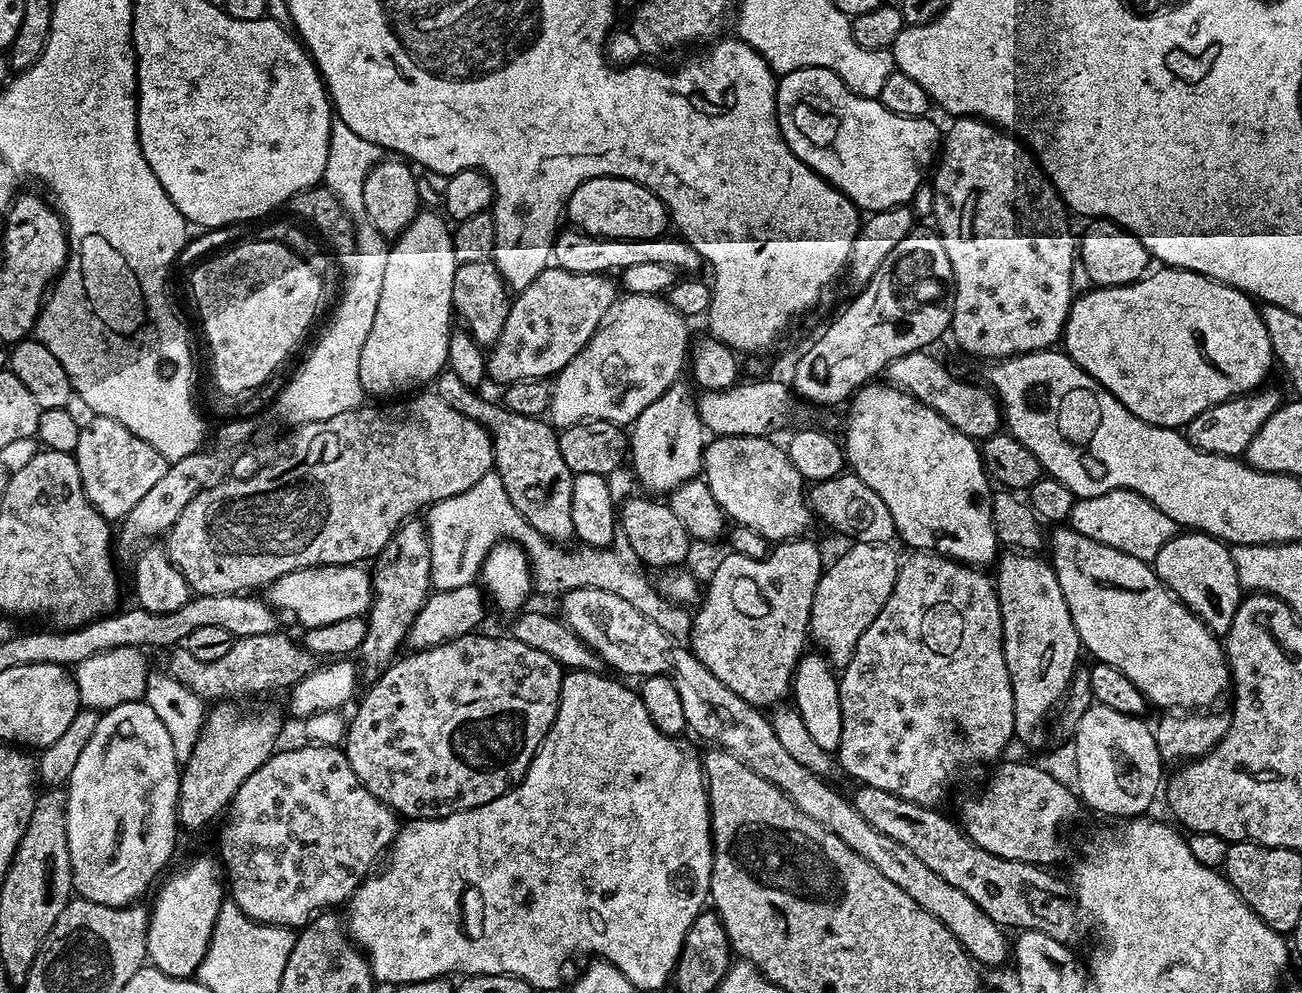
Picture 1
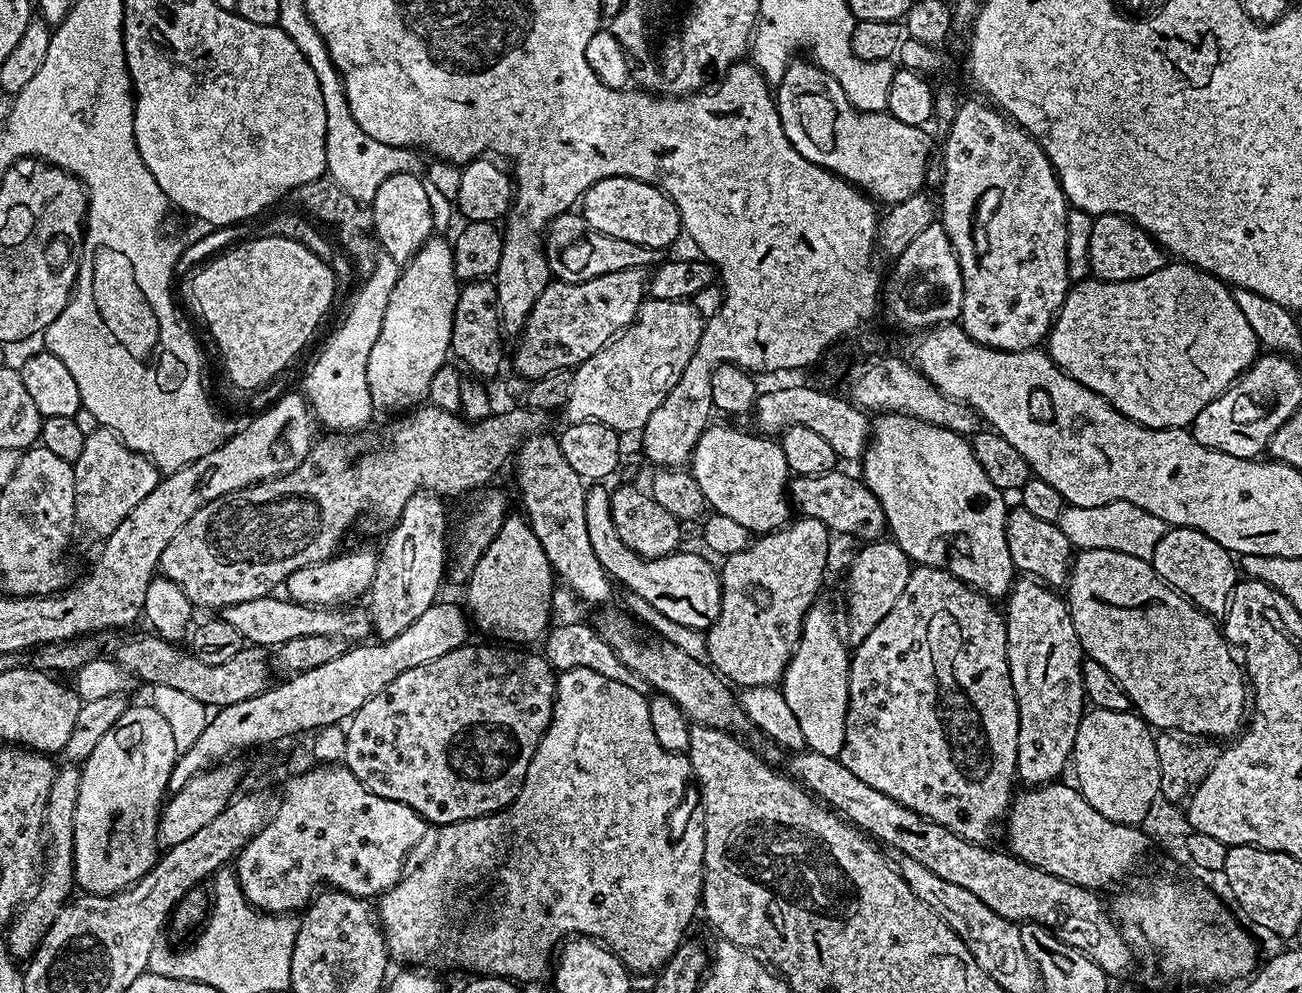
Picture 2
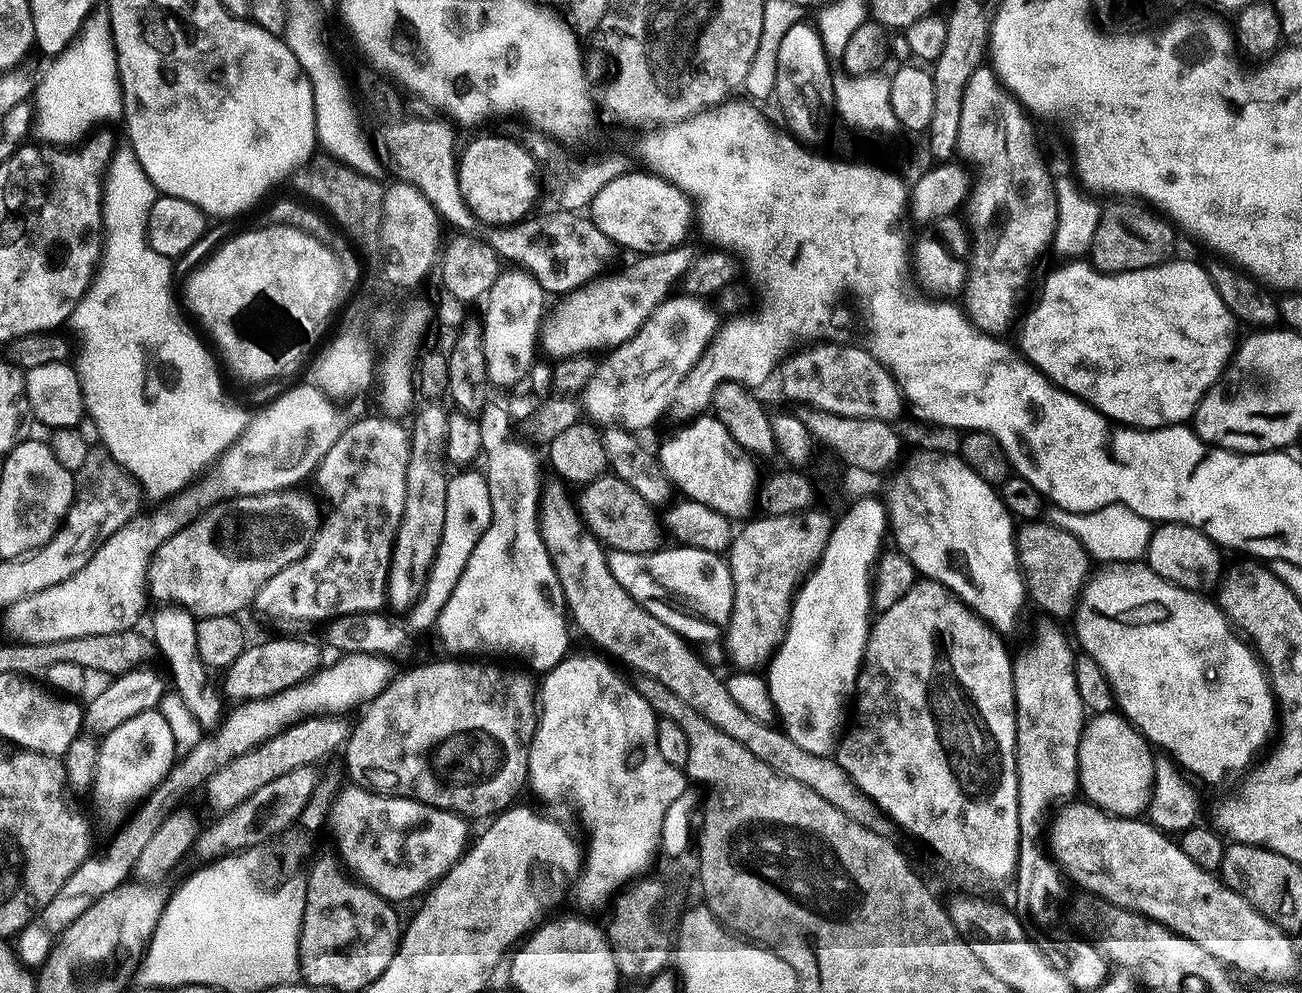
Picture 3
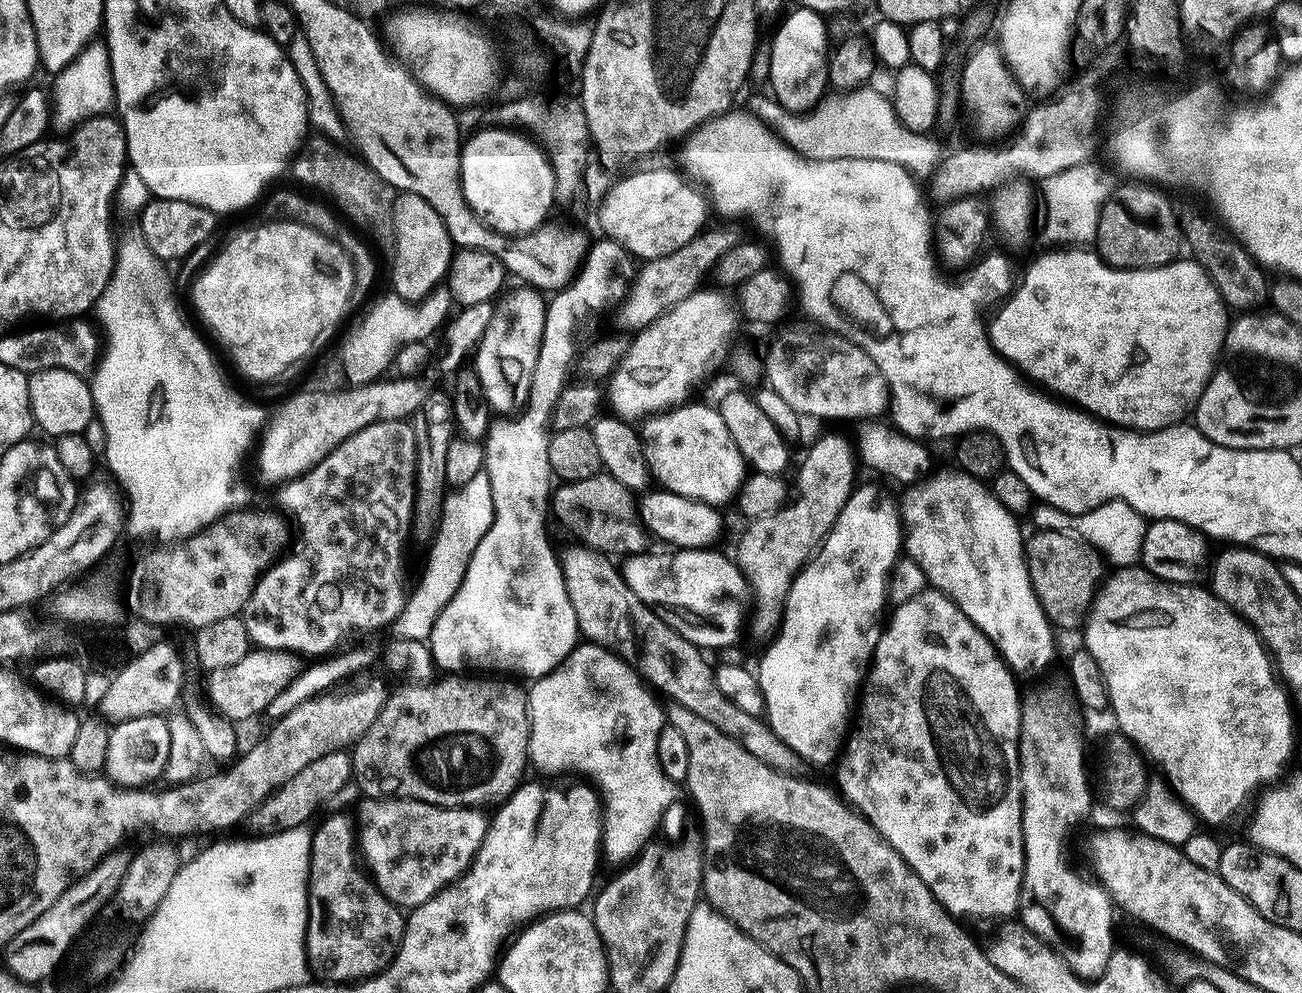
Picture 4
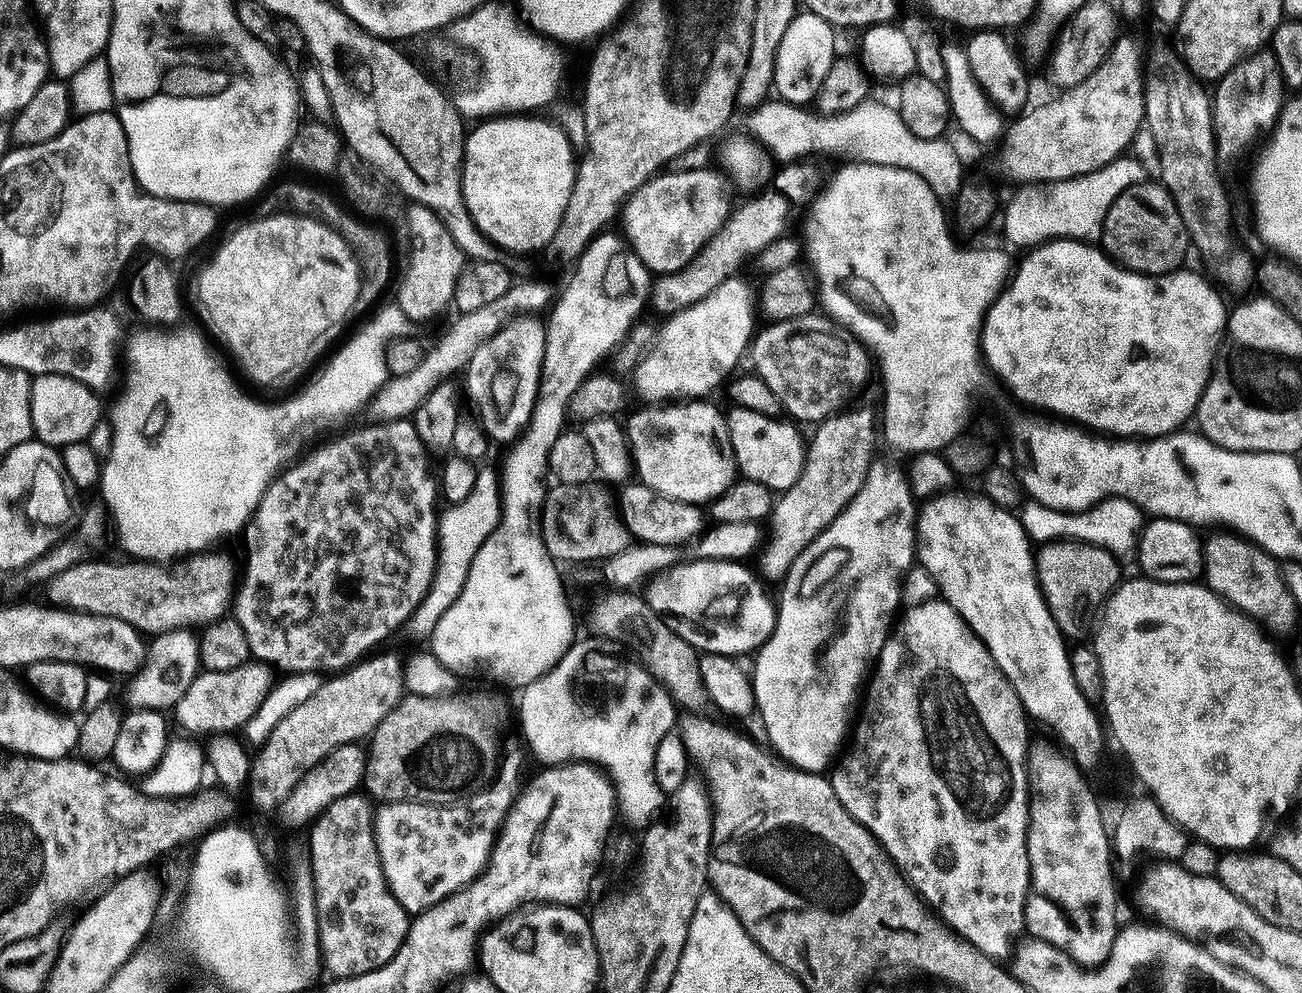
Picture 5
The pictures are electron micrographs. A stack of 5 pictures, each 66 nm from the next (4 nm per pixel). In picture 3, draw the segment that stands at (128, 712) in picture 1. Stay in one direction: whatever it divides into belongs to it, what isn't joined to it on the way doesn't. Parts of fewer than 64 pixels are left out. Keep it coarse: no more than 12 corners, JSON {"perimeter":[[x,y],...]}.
{"perimeter":[[158,710],[134,714],[98,744],[94,789],[120,816],[178,759]]}

